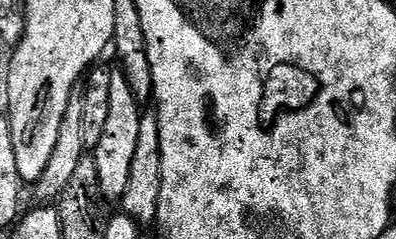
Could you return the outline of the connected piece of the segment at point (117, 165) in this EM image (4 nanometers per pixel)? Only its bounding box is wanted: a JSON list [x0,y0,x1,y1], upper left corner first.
[92,71,144,203]

